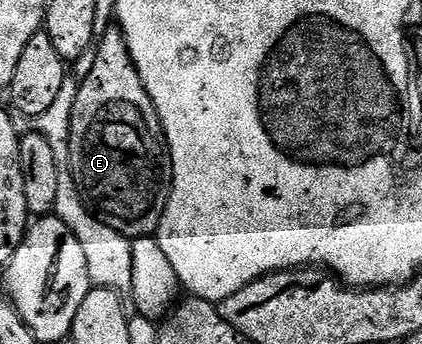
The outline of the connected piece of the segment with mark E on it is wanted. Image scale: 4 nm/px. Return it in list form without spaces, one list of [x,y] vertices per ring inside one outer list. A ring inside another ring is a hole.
[[[119,28],[108,29],[106,35],[99,38],[95,51],[94,67],[90,67],[90,75],[79,82],[74,99],[68,136],[67,172],[72,173],[70,181],[78,190],[79,200],[106,227],[129,239],[151,237],[159,230],[160,220],[168,206],[168,196],[172,190],[172,154],[168,151],[168,141],[164,138],[158,111],[138,75]]]

